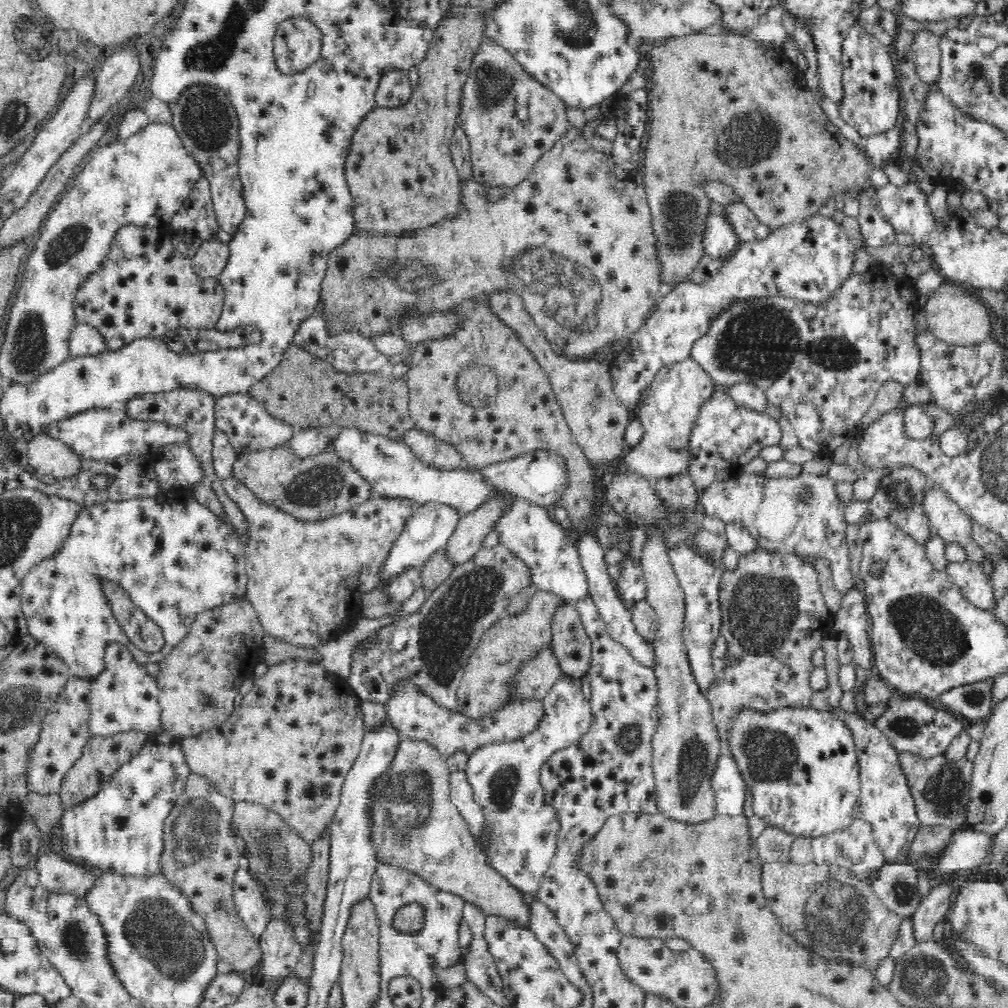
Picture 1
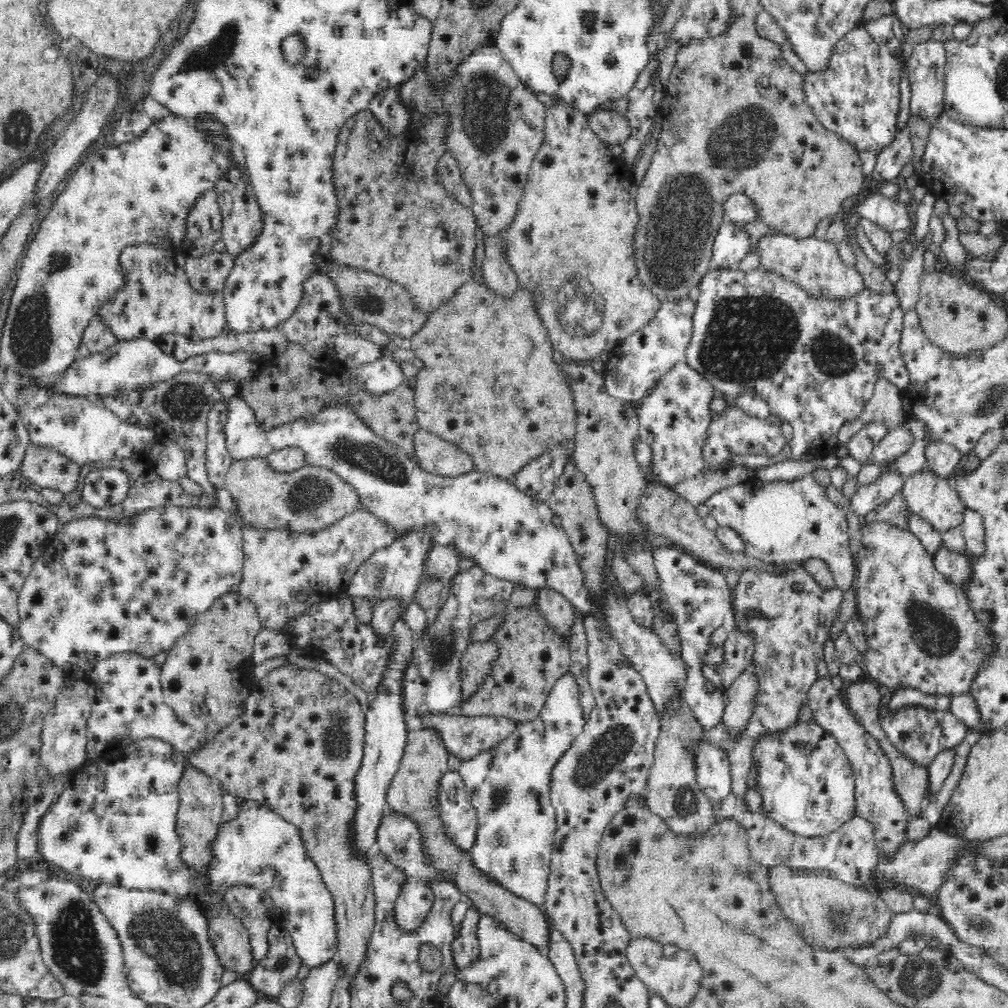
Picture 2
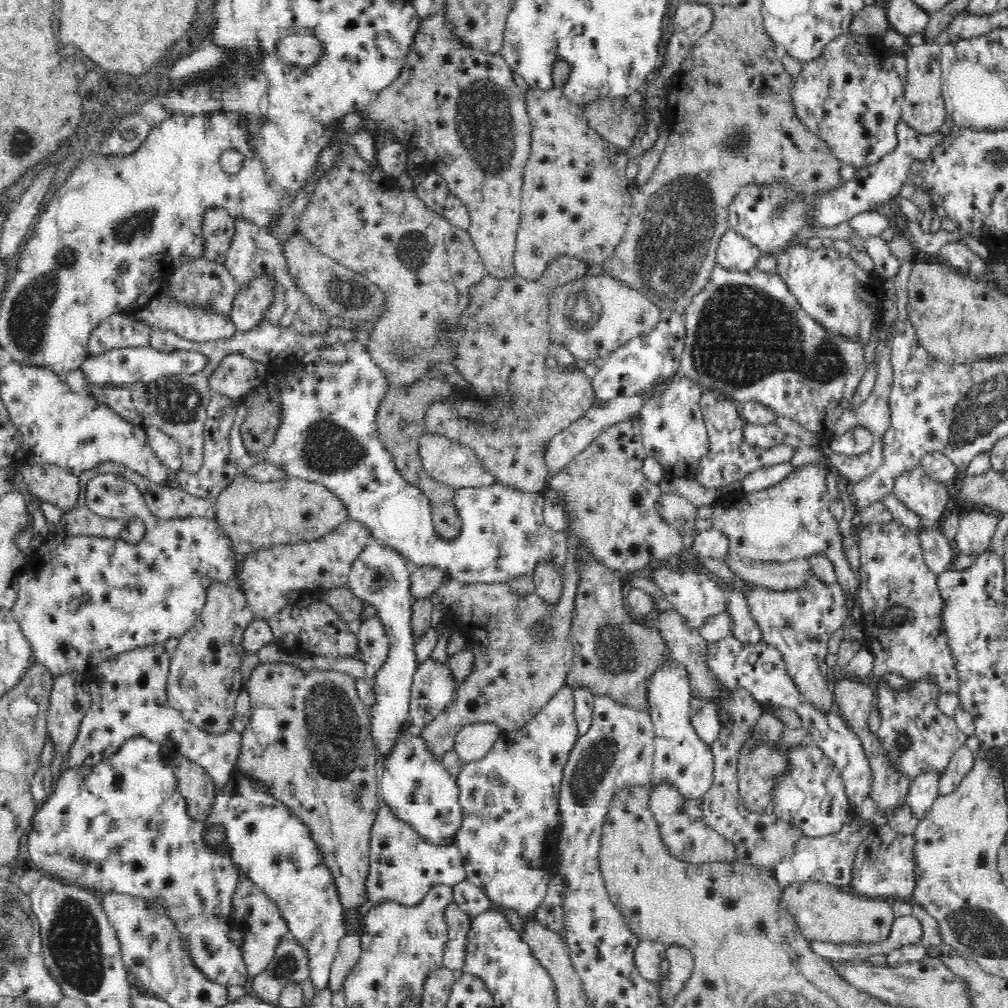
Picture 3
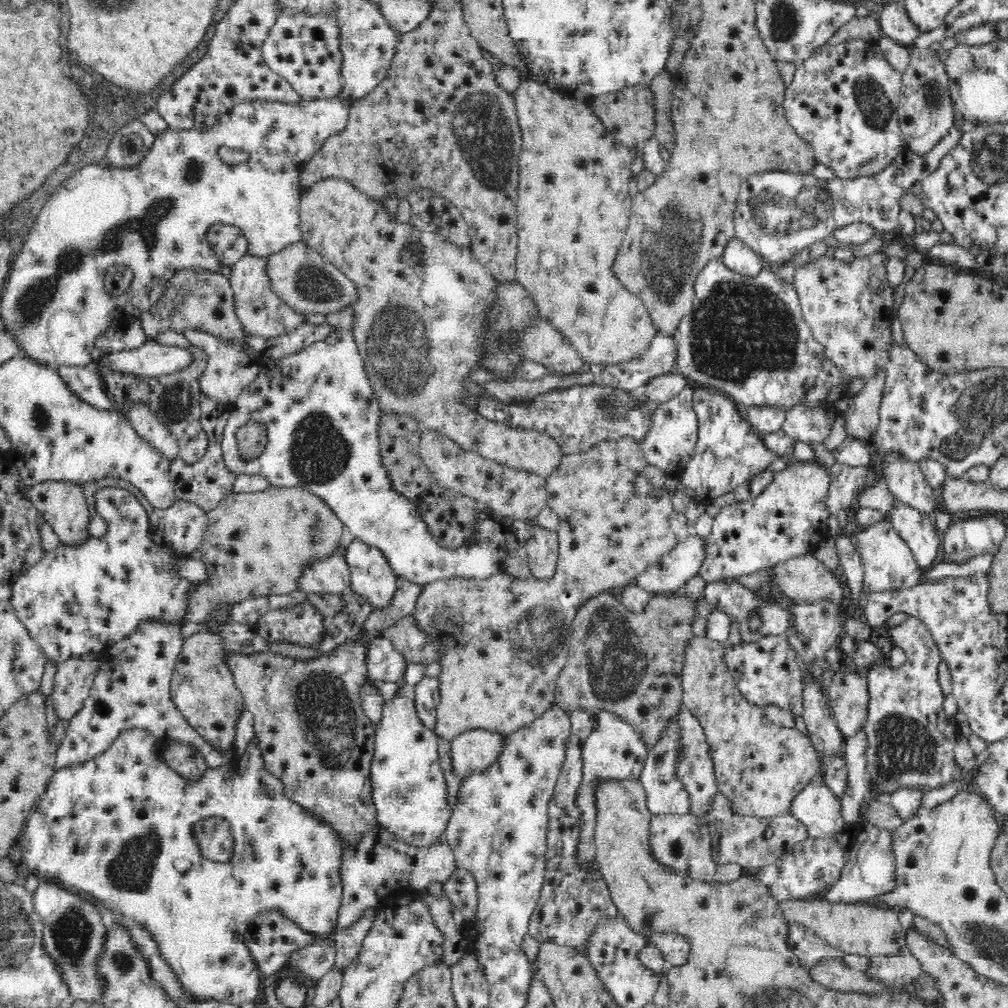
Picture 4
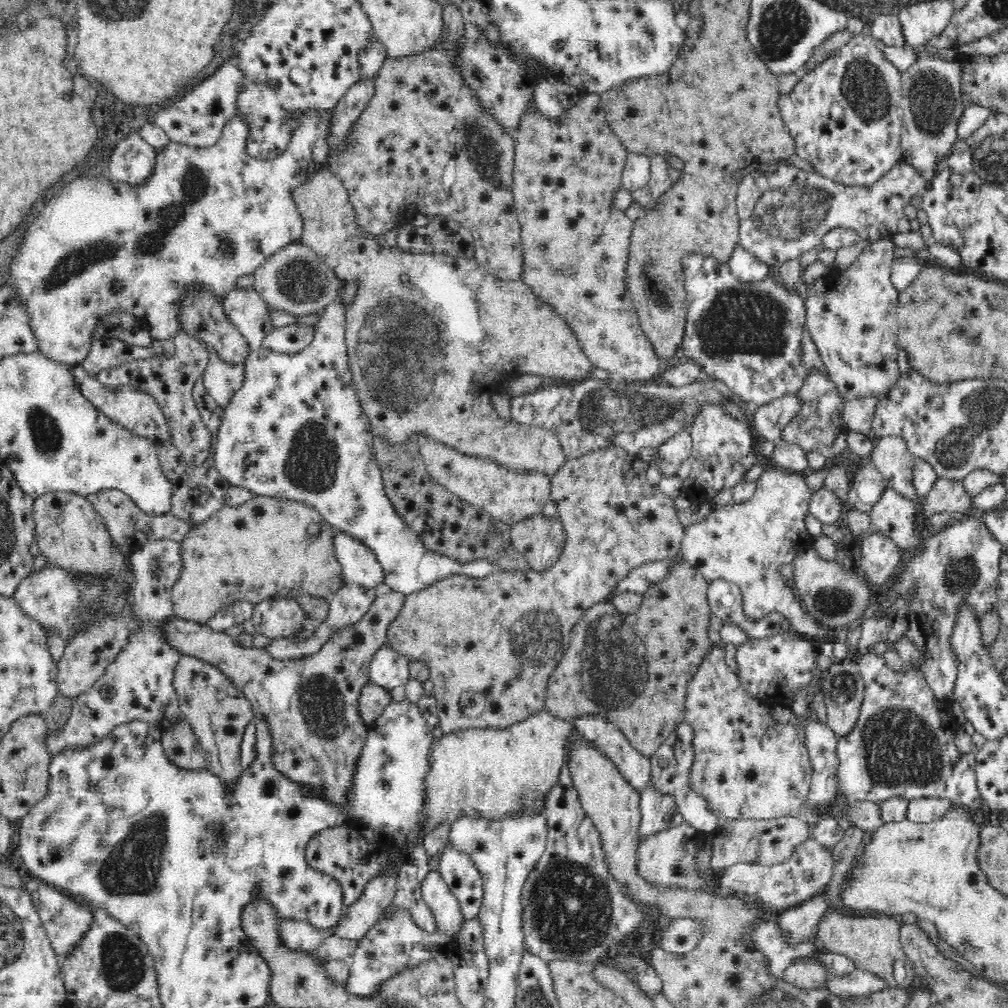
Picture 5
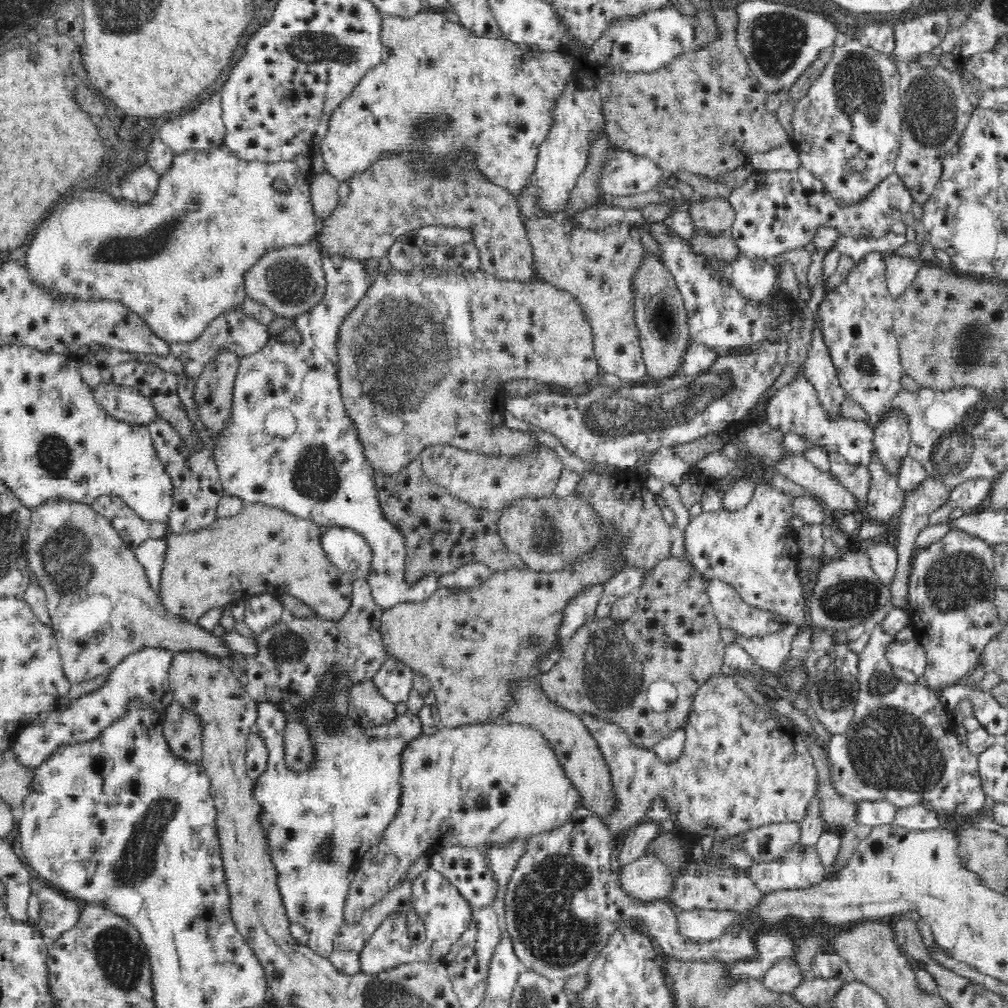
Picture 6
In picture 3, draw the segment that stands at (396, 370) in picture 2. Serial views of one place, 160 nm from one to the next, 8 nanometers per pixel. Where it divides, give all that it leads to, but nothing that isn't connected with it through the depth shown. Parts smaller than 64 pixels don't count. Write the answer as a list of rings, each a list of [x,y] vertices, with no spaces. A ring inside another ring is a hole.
[[[354,340],[348,344],[316,348],[298,360],[291,382],[283,389],[283,424],[264,452],[244,454],[241,427],[248,406],[240,404],[229,440],[229,461],[233,461],[240,470],[254,467],[260,460],[274,462],[287,469],[287,476],[316,481],[331,488],[346,503],[351,518],[368,526],[373,539],[382,540],[402,553],[412,567],[438,565],[448,579],[472,584],[509,583],[512,578],[533,576],[541,563],[555,568],[561,577],[566,576],[569,542],[563,531],[555,532],[545,523],[544,504],[547,500],[543,493],[524,491],[497,481],[489,485],[453,488],[451,501],[461,520],[461,533],[454,540],[445,540],[437,533],[432,520],[433,498],[414,484],[411,477],[399,472],[393,457],[378,437],[376,412],[391,388],[390,379],[388,372],[364,348],[358,340]]]

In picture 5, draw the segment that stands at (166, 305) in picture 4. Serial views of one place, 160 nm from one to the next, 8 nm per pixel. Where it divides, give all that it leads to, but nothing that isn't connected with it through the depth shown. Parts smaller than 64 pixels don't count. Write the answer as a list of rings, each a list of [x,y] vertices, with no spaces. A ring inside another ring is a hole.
[[[192,285],[186,287],[177,304],[176,319],[179,322],[179,330],[192,335],[206,345],[216,348],[218,356],[225,361],[234,364],[243,364],[248,354],[252,351],[244,335],[224,311],[224,297],[216,295],[216,292],[204,285]]]

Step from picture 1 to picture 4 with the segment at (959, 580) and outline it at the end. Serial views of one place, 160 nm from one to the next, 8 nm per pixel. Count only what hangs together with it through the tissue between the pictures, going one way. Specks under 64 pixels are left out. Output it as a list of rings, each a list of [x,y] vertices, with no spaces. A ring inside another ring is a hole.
[[[897,501],[888,519],[912,549],[924,571],[941,561],[943,534],[937,531],[933,515],[924,514]]]

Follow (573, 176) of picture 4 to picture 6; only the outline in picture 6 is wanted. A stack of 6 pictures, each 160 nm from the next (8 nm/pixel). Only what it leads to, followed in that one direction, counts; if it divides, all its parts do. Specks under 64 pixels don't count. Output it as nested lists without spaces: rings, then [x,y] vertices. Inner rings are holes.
[[[605,129],[592,132],[588,143],[586,164],[567,192],[564,205],[554,212],[552,208],[540,207],[540,185],[536,183],[534,174],[528,184],[519,190],[517,201],[533,248],[533,280],[554,285],[576,299],[590,325],[594,356],[599,368],[616,374],[627,383],[635,383],[644,380],[648,374],[634,320],[632,290],[632,277],[645,249],[632,223],[612,223],[590,229],[576,222],[581,212],[600,204],[602,198],[607,197],[600,180],[604,178],[604,168],[610,160],[614,160],[618,149]]]

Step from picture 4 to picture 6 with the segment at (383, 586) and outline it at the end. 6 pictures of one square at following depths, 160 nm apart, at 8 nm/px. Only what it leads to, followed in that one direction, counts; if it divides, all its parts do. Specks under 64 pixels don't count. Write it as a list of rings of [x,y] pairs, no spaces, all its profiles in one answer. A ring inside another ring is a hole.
[[[324,528],[322,547],[344,576],[366,580],[372,564],[372,549],[360,534],[350,529]]]

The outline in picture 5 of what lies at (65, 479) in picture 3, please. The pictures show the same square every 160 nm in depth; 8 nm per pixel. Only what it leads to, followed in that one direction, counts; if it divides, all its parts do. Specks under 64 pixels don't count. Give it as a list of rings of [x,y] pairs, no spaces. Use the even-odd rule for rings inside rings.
[[[72,491],[45,492],[33,499],[33,515],[35,520],[35,547],[34,551],[46,558],[47,564],[63,565],[72,572],[110,572],[118,573],[127,567],[127,562],[119,552],[112,547],[112,539],[104,527],[102,517],[94,510],[92,503],[81,494]]]

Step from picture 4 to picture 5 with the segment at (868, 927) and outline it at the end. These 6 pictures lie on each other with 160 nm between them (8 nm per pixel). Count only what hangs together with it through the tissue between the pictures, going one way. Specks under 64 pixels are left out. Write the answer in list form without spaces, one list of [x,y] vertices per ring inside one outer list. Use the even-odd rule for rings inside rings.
[[[830,912],[830,914],[822,916],[816,925],[817,943],[825,951],[850,957],[856,968],[868,970],[884,977],[890,987],[906,986],[904,984],[906,979],[902,980],[902,984],[898,984],[898,980],[896,980],[898,960],[906,958],[901,944],[901,920],[898,917],[886,915],[882,915],[880,918],[878,916],[850,915],[842,914],[842,912],[840,914]]]

